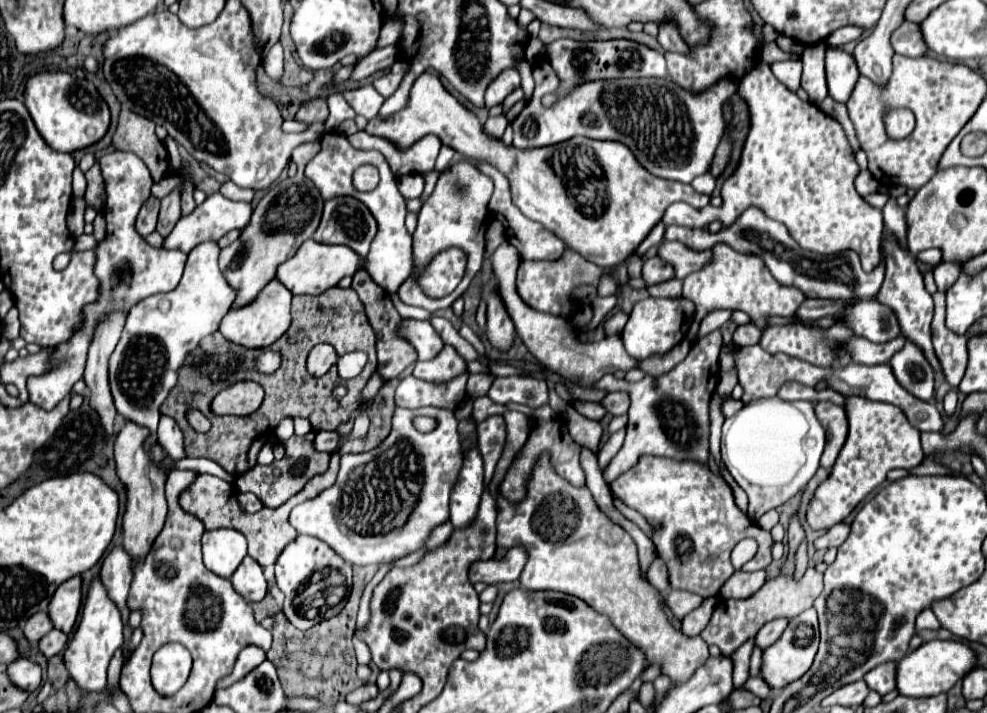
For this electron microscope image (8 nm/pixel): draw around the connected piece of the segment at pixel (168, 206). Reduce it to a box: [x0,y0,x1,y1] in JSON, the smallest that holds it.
[157,184,183,238]

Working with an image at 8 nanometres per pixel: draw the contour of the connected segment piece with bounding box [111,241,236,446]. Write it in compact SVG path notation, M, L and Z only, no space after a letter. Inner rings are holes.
M214 241L195 246L175 290L147 296L129 310L123 336L113 352L111 386L115 396L125 392L123 384L127 380L127 398L115 398L115 408L123 418L151 430L147 446L157 440L157 424L161 416L159 406L167 398L169 390L177 384L177 372L183 366L185 356L199 344L201 338L217 330L217 324L233 306L236 292L228 286L217 266L220 251Z

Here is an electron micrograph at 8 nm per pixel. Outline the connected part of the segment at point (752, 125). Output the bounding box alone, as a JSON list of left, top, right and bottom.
[663,62,883,272]

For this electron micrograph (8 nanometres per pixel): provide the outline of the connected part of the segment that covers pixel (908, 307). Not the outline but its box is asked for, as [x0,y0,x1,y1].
[877,234,941,376]

